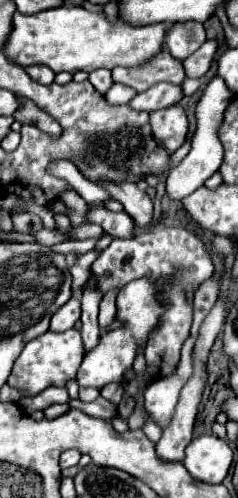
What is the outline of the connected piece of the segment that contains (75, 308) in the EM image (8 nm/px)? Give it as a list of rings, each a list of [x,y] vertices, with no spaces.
[[[71,298],[65,306],[61,306],[53,318],[51,318],[51,330],[55,332],[63,332],[67,328],[73,328],[73,324],[79,320],[81,316],[81,306],[79,306],[79,300]]]

